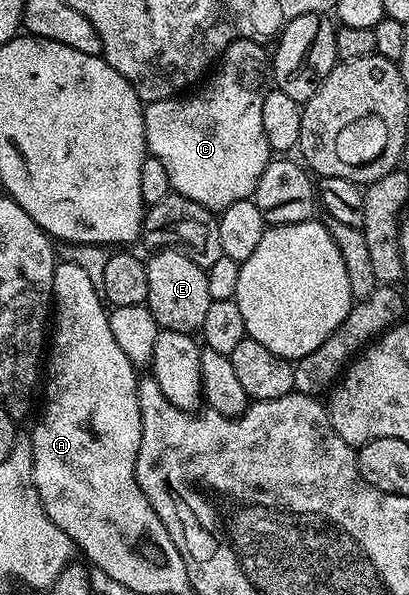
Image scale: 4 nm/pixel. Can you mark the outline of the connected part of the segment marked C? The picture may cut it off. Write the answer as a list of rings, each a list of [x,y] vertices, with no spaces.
[[[258,41],[230,43],[220,54],[215,72],[192,91],[197,93],[189,92],[144,105],[144,143],[147,152],[157,157],[162,167],[166,167],[166,175],[170,175],[175,192],[213,211],[222,211],[234,203],[249,200],[270,160],[268,140],[262,131],[262,99],[270,88],[270,57],[267,52],[264,54],[264,47]]]

